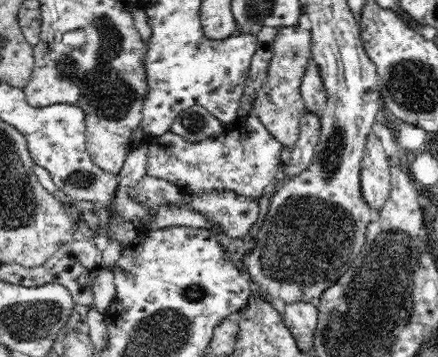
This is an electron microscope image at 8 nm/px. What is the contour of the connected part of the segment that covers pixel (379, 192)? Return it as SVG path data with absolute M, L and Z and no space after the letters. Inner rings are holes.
M368 135L361 165L361 191L367 205L374 211L382 209L392 187L386 152L374 135Z

